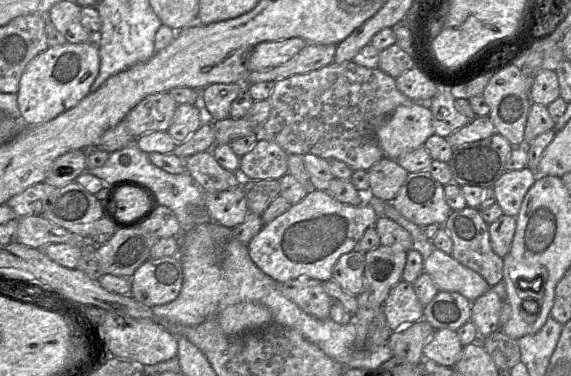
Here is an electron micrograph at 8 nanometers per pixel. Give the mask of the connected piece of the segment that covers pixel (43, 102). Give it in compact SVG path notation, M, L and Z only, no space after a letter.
M93 42L48 47L25 67L17 94L20 116L28 125L48 122L75 107L86 95L98 75L98 45Z

